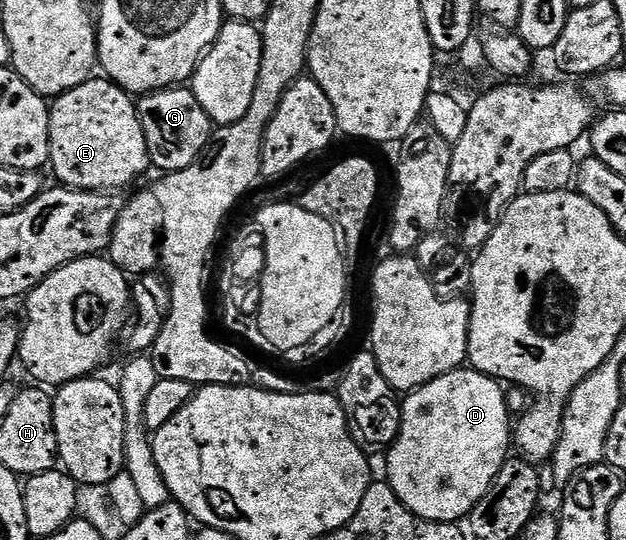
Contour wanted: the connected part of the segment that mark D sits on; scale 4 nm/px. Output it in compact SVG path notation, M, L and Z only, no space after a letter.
M462 367L412 390L406 397L409 398L404 398L401 405L401 427L396 441L387 449L388 483L397 498L424 521L460 522L468 518L479 499L487 495L495 475L499 475L503 463L510 456L511 414L506 390L502 382L486 373Z

